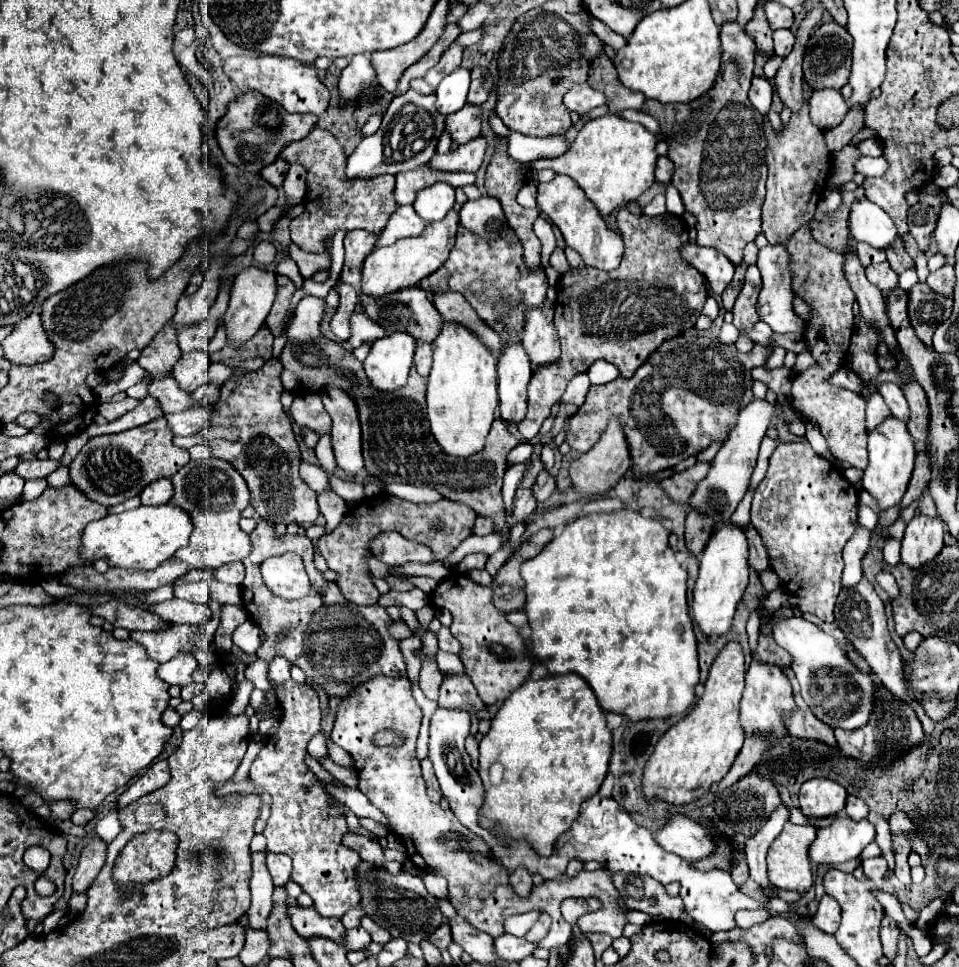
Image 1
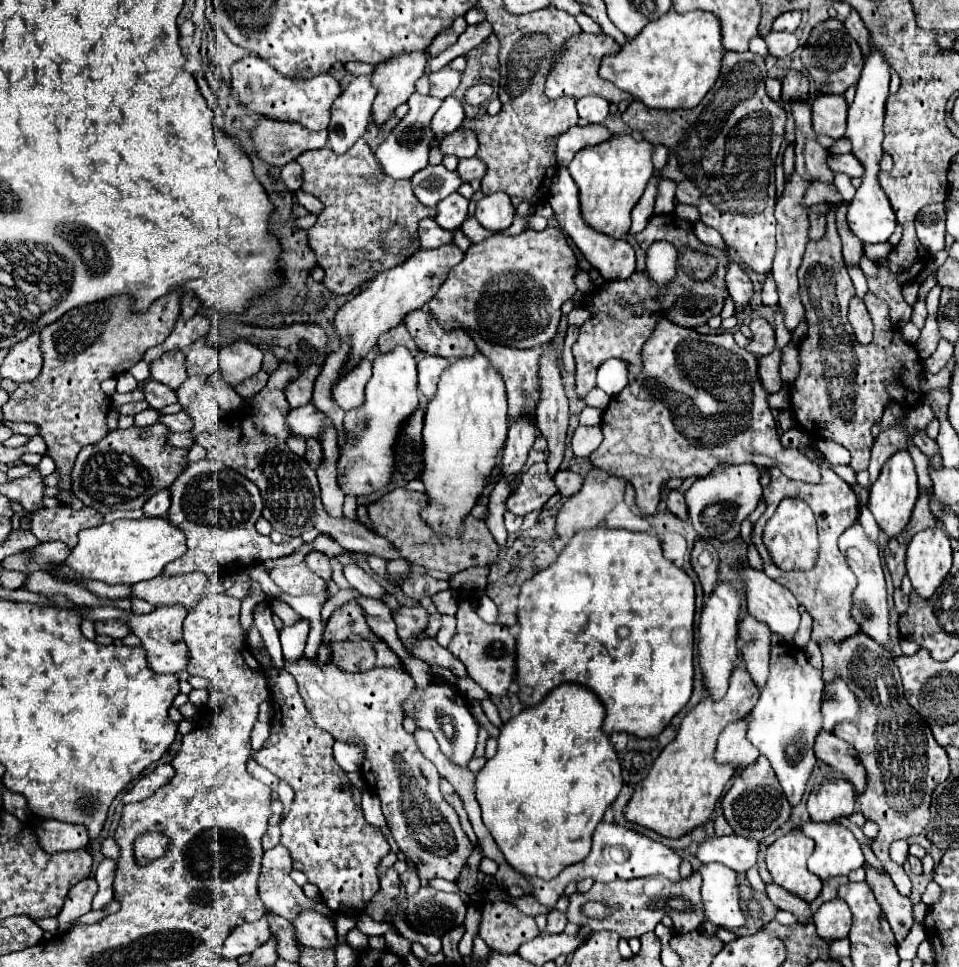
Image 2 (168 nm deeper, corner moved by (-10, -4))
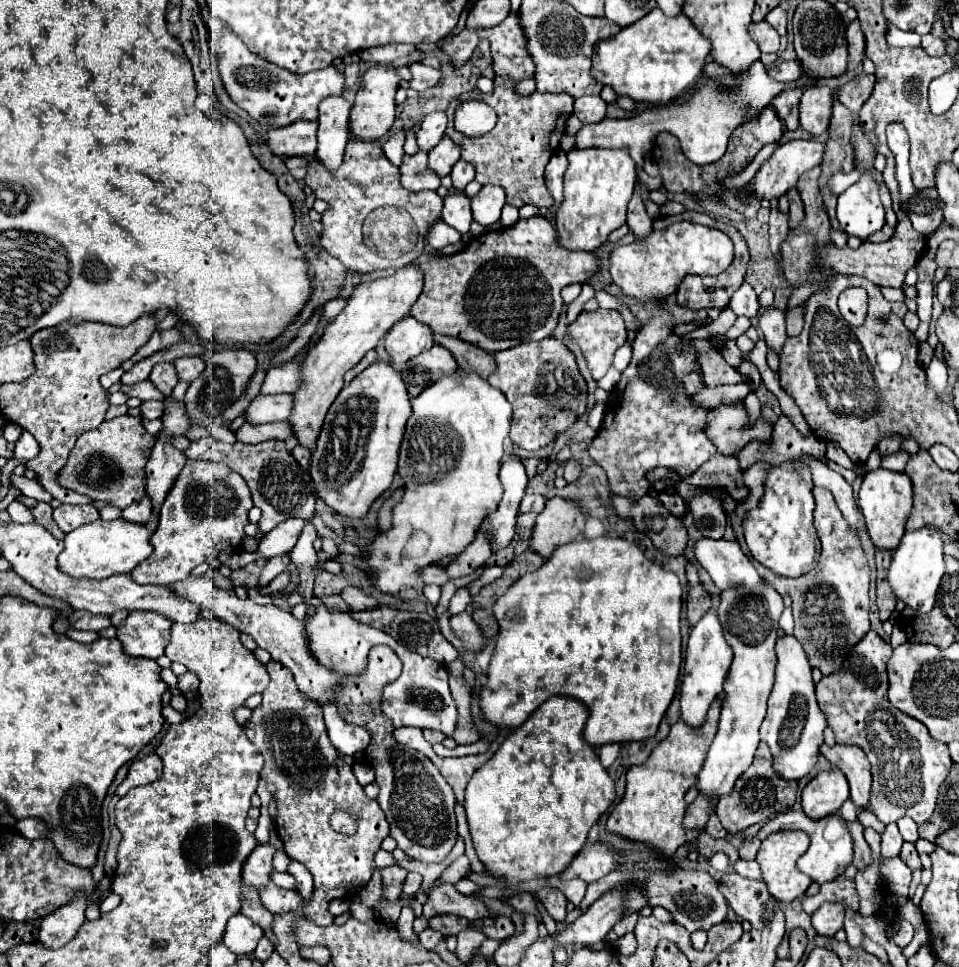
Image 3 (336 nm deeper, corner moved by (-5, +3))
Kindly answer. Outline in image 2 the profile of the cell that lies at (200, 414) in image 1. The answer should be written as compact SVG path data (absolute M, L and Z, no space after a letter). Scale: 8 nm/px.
M179 412L179 414L163 414L161 424L165 424L171 432L191 432L191 416L187 416L187 412Z

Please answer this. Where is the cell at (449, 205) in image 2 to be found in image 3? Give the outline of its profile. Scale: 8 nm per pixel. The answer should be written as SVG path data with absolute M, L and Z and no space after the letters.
M452 193L444 197L444 211L442 211L442 221L450 227L454 227L460 233L470 231L472 223L472 209L470 209L470 199L464 193Z

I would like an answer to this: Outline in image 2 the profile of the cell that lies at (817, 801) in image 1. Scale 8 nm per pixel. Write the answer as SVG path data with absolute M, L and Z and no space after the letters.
M837 778L837 780L825 780L823 784L815 786L807 798L807 812L813 822L831 822L841 816L851 816L855 810L855 788L851 782Z

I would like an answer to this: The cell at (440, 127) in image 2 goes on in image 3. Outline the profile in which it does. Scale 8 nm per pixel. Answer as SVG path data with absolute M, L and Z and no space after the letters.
M444 111L426 115L420 123L420 131L416 131L418 149L420 151L434 149L438 145L438 141L444 137L444 129L446 129L446 113Z

